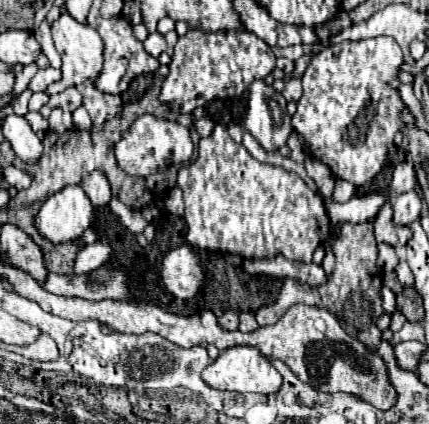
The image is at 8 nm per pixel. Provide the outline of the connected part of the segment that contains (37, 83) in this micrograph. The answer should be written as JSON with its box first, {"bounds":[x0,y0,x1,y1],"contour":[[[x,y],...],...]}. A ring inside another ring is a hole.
{"bounds":[29,67,61,93],"contour":[[[47,67],[47,69],[39,69],[35,73],[35,77],[29,81],[29,89],[35,93],[35,91],[45,91],[47,85],[51,85],[53,81],[59,81],[61,79],[61,71],[53,69],[53,67]]]}

